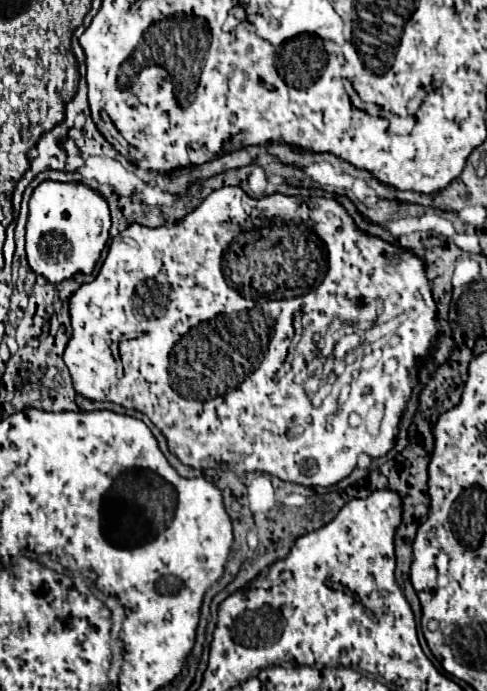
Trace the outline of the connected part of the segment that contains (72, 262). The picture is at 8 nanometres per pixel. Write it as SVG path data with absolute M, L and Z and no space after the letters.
M41 182L29 200L27 218L27 260L29 266L49 280L59 284L75 272L91 274L99 254L109 238L111 216L107 200L93 188L81 182Z

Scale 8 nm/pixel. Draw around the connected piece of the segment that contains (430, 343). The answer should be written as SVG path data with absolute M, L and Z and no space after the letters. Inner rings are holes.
M223 186L219 190L213 190L213 194L209 194L193 212L189 212L179 222L173 222L169 226L159 226L159 228L147 228L141 224L131 224L111 240L107 258L103 260L95 280L81 284L69 298L69 316L71 316L73 334L65 346L63 360L65 360L65 366L69 368L73 388L79 396L89 398L89 400L97 400L97 402L109 400L109 402L115 402L123 408L135 408L135 410L143 412L161 430L161 434L167 438L169 450L185 466L191 466L195 470L207 470L207 468L223 468L223 470L237 470L237 472L259 470L259 472L267 472L271 476L277 476L285 482L295 482L295 484L305 484L305 486L325 486L327 488L327 486L341 482L343 478L347 478L353 472L353 468L357 464L357 456L361 452L369 454L371 458L379 458L379 456L385 456L395 446L395 440L399 436L399 420L407 408L407 402L411 398L411 390L417 386L419 364L427 354L433 352L435 340L439 336L439 330L435 326L437 304L433 300L431 282L427 278L425 268L427 268L425 260L421 260L411 250L389 244L389 242L381 240L379 236L371 236L367 232L361 232L355 226L349 212L343 208L343 204L339 204L333 198L311 198L309 202L297 202L295 196L285 196L285 194L269 194L267 198L251 198L239 186ZM165 296L167 296L167 306L163 310L163 316L159 318L161 300L165 300ZM339 314L345 320L377 322L377 324L381 324L381 330L387 328L387 334L377 338L377 340L373 338L371 348L369 348L371 356L363 356L361 362L357 364L357 368L347 370L343 374L343 378L337 380L337 384L335 384L337 390L331 392L333 396L329 398L329 402L325 402L325 404L331 404L331 408L327 408L327 406L315 408L311 398L303 390L301 378L297 378L297 376L307 376L307 372L309 372L307 362L311 356L309 352L313 346L319 346L313 342L315 332L319 332L315 328L329 328L329 324ZM255 350L267 350L261 364L257 366L257 370L255 370ZM371 404L385 404L385 414L381 418L381 432L377 438L371 438L367 434L365 424L359 424L359 426L349 424L349 416L353 412L359 414L363 420L367 416L367 410L371 408Z

